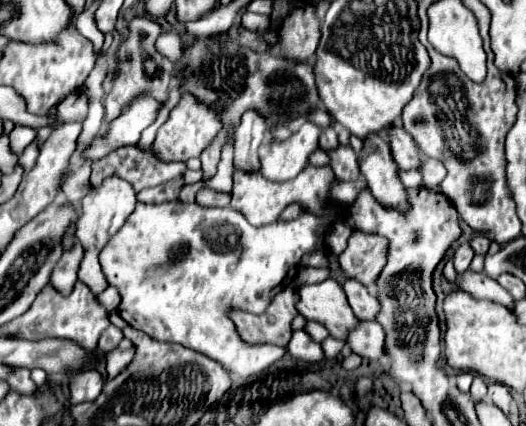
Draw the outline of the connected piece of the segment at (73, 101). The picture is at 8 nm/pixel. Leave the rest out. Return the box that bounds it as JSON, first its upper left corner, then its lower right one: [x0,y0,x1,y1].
[57,94,89,120]

